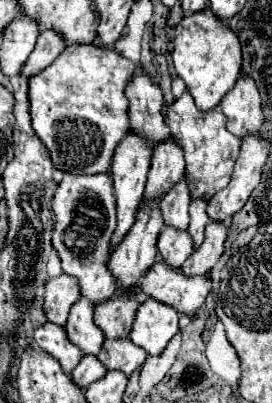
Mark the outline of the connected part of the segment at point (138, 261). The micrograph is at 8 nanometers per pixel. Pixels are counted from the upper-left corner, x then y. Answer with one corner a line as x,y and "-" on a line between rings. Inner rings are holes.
151,200
151,204
139,204
139,216
135,216
135,224
129,228
127,236
123,236
123,240
115,246
115,250
111,252
111,260
109,260
109,268
113,276
117,278
117,288
121,292
133,288
139,282
139,278
151,268
151,264
155,264
155,258
157,258
155,240
159,232
163,230
163,226
165,224
159,212
159,200

